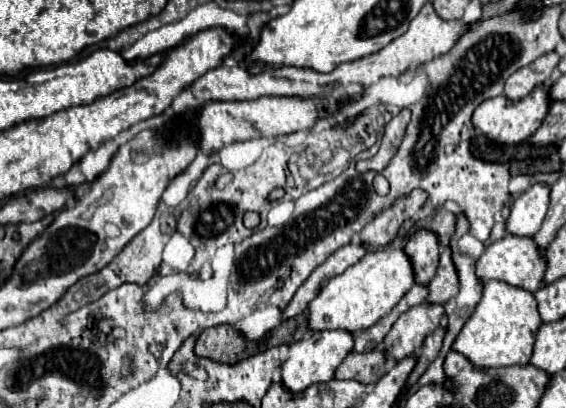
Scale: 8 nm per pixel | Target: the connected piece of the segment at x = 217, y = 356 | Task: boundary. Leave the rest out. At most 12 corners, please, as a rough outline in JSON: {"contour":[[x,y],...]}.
{"contour":[[231,325],[205,329],[195,355],[237,363],[249,341]]}

